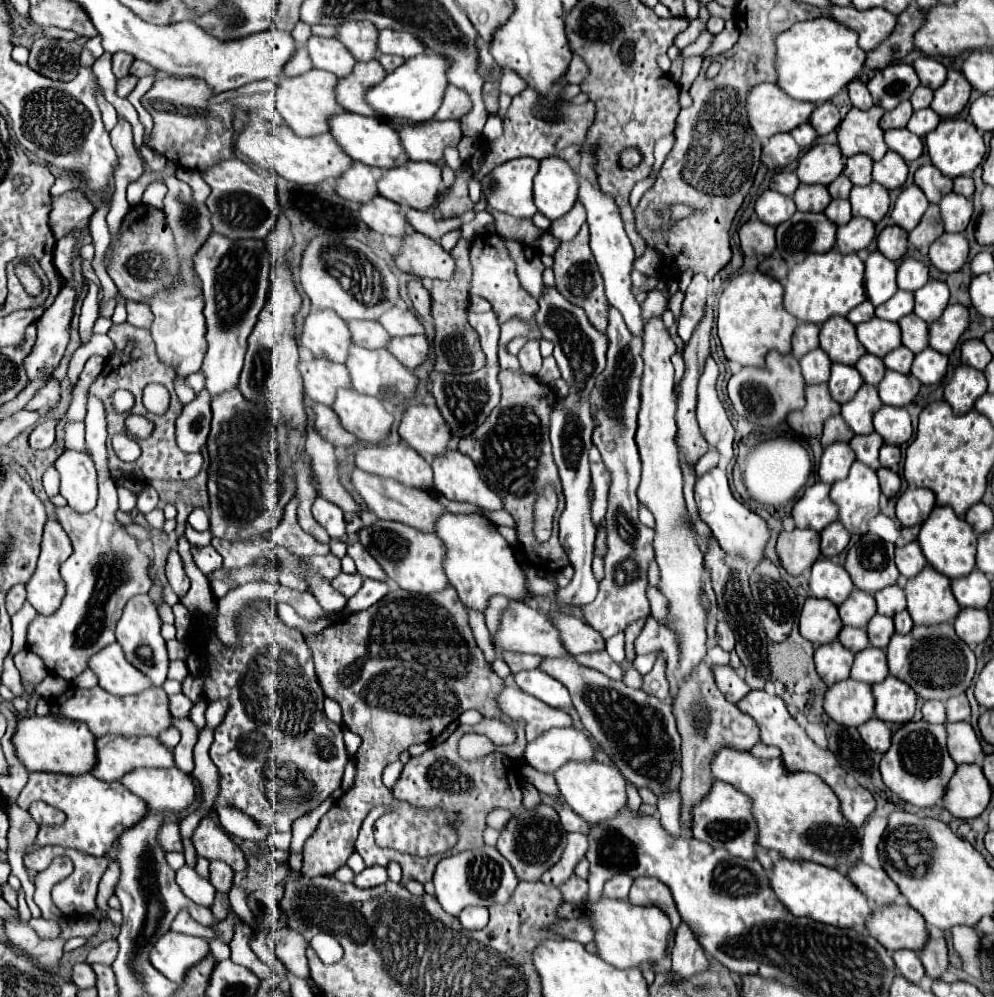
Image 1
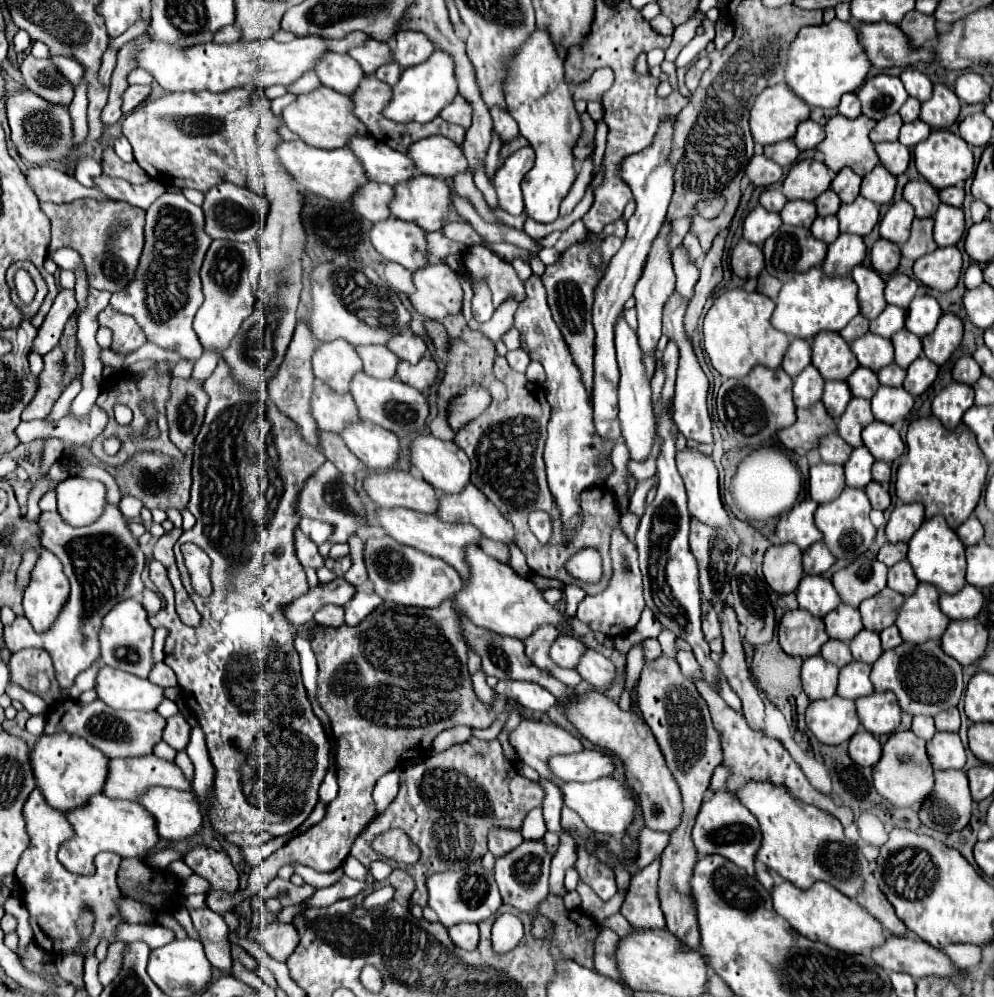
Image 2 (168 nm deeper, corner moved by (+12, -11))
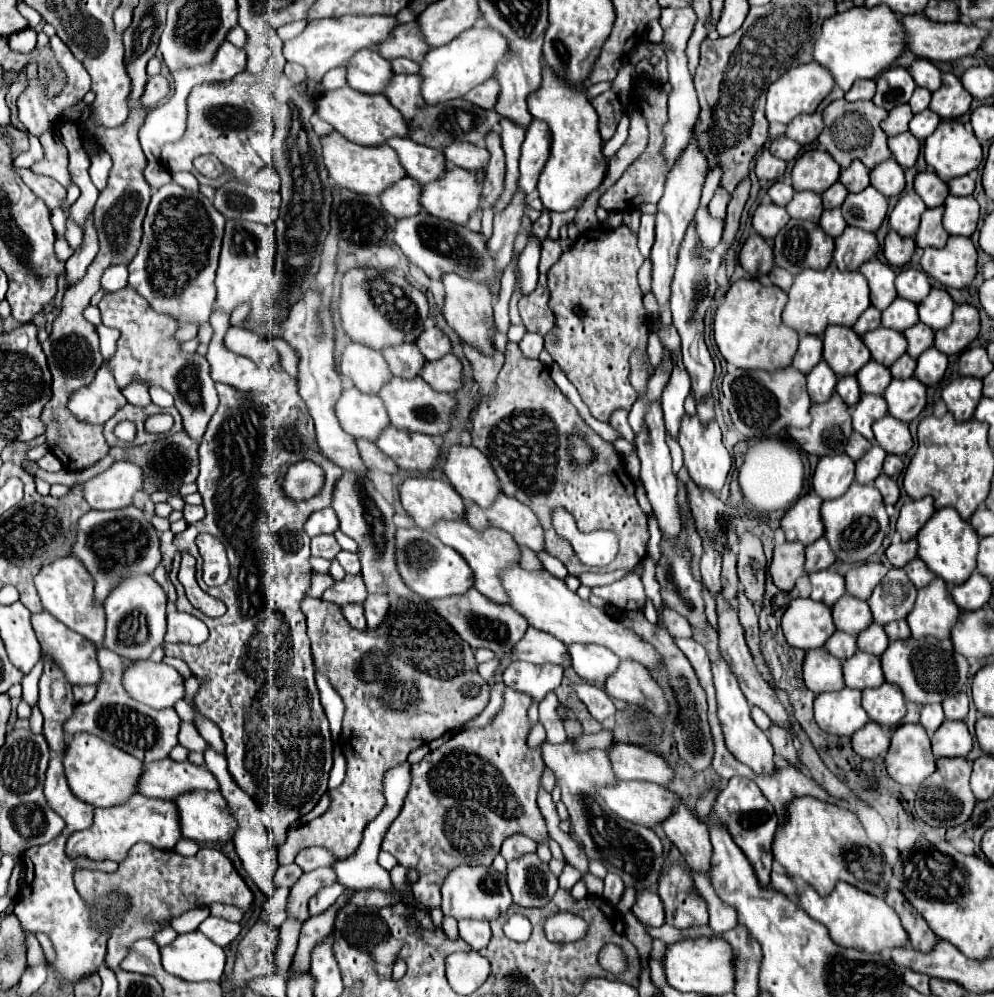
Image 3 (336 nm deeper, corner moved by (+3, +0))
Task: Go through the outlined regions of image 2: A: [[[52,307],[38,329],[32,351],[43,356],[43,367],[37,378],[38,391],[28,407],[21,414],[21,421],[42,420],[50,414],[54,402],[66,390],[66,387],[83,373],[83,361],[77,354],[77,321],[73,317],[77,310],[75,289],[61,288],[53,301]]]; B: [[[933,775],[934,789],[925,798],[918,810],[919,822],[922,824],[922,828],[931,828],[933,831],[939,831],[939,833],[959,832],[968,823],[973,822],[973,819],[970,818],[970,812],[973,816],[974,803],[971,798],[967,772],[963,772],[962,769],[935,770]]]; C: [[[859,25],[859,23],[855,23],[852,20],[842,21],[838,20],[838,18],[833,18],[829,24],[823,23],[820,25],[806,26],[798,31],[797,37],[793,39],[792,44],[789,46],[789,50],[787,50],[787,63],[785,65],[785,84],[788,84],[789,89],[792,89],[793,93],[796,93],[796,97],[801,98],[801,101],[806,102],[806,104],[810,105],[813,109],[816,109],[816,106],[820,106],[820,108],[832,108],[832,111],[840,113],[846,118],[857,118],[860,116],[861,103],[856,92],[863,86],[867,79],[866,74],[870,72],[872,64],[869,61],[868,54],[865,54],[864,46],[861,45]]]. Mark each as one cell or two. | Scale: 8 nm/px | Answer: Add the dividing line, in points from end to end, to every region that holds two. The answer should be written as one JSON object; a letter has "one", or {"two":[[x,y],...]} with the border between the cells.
{"A":{"two":[[72,316],[66,321],[57,343],[43,357]]},"B":"one","C":{"two":[[855,92],[849,91],[845,93],[840,98],[835,111]]}}

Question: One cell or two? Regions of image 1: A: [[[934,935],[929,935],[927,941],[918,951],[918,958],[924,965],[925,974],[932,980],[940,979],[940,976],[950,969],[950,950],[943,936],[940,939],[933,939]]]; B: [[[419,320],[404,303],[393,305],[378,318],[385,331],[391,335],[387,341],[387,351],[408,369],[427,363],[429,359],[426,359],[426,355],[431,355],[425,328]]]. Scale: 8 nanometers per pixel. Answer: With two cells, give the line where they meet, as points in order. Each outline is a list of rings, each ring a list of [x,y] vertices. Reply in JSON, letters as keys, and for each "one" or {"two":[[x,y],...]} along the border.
{"A":"one","B":{"two":[[424,335],[406,334],[391,336]]}}

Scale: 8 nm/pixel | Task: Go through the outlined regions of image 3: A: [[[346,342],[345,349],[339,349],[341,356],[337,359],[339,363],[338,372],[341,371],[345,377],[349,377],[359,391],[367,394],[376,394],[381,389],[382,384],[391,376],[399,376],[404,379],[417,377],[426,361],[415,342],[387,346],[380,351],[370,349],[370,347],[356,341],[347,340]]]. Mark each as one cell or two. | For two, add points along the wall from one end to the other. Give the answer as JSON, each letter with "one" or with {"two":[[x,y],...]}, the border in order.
{"A":{"two":[[380,351],[388,371],[392,375]]}}

